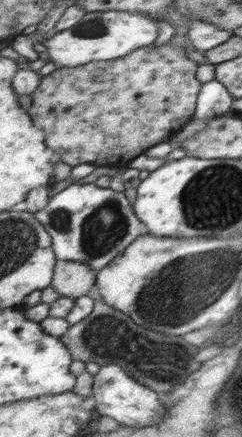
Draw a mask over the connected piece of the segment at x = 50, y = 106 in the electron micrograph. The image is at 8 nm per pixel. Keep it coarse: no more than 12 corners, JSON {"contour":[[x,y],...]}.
{"contour":[[177,39],[59,68],[33,103],[67,165],[128,165],[195,118]]}

